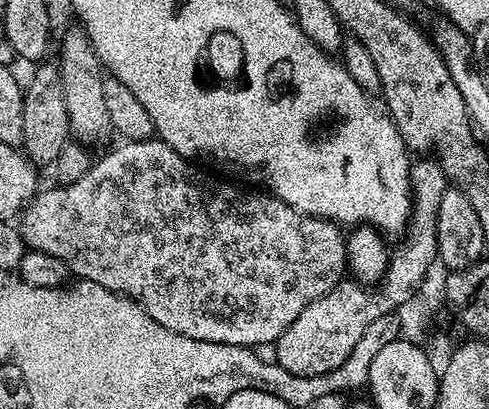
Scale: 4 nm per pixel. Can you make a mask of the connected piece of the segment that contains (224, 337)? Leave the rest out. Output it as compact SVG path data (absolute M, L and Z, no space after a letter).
M155 136L141 142L124 140L119 144L121 146L114 147L109 154L97 157L86 176L82 176L82 180L74 180L74 184L69 186L52 184L49 190L41 189L24 207L18 219L18 229L27 249L58 256L77 279L102 284L102 288L110 288L115 294L125 294L126 297L133 298L151 318L162 324L162 328L170 328L170 332L178 332L194 340L249 348L261 348L260 346L266 345L267 342L268 345L277 342L282 332L286 332L286 328L290 328L290 324L298 320L298 315L309 304L314 304L318 296L326 296L326 292L330 292L330 288L334 288L345 277L348 247L345 231L337 223L328 218L315 218L298 212L271 193L255 194L252 190L239 190L228 182L219 182L218 179L203 174L196 164L174 152L174 148L170 148Z

